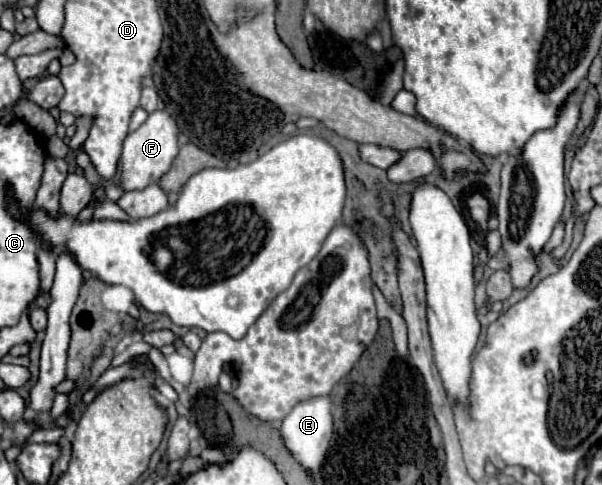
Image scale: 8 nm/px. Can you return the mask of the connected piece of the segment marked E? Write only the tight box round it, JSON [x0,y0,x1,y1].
[279,395,333,469]

